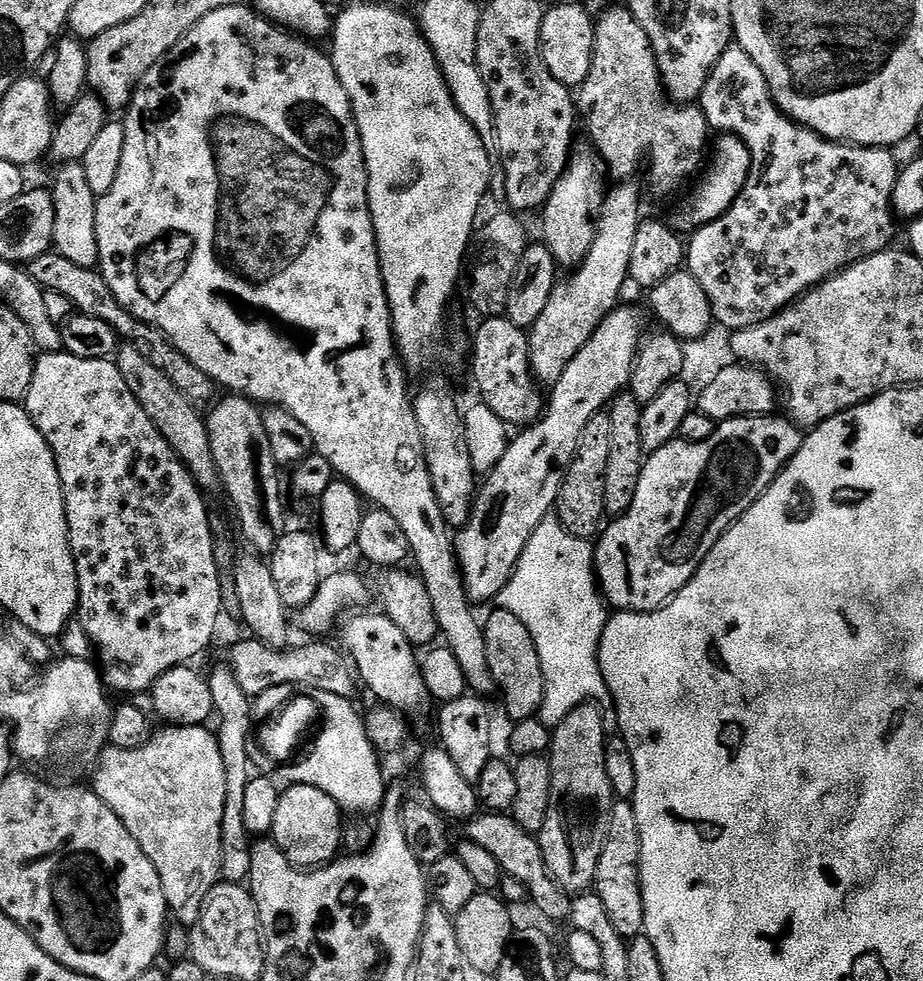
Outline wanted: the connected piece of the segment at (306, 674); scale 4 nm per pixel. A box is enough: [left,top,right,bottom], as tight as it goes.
[230,638,357,699]

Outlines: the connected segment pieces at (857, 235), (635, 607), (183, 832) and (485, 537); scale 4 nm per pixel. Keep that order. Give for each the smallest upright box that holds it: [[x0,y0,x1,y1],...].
[[686,46,898,330],[594,415,802,612],[90,723,226,926],[454,306,644,602]]

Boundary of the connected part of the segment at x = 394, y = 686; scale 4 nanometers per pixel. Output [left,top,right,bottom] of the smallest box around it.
[339,610,434,732]

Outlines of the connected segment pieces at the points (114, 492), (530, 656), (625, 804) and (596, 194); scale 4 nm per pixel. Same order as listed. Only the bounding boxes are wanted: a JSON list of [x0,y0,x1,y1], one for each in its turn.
[[22,350,224,693],[482,606,544,721],[594,798,644,938],[542,143,602,266]]

